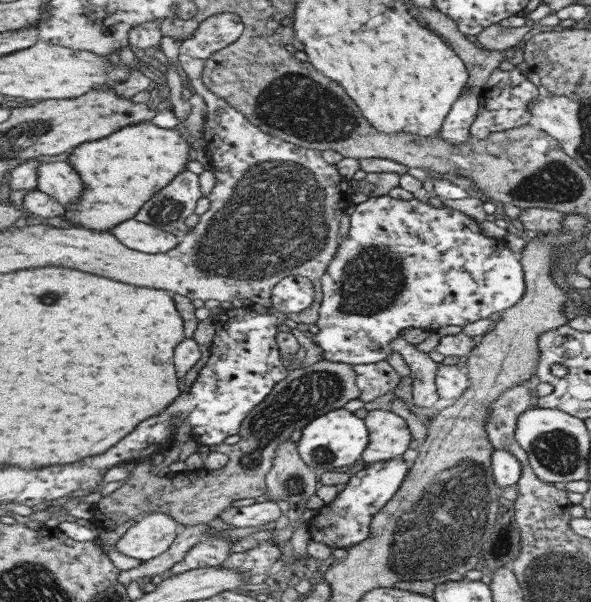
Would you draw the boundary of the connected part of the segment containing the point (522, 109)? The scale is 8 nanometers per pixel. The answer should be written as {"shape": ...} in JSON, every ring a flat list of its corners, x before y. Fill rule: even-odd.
{"shape":[[492,69,485,87,477,90,477,94,478,110,469,127,470,136,484,140,489,133,517,128,532,121,528,106,532,100,536,100,538,91,518,69,512,71]]}

